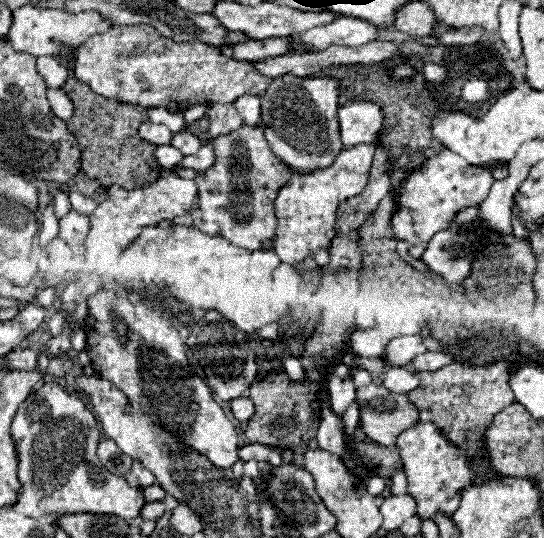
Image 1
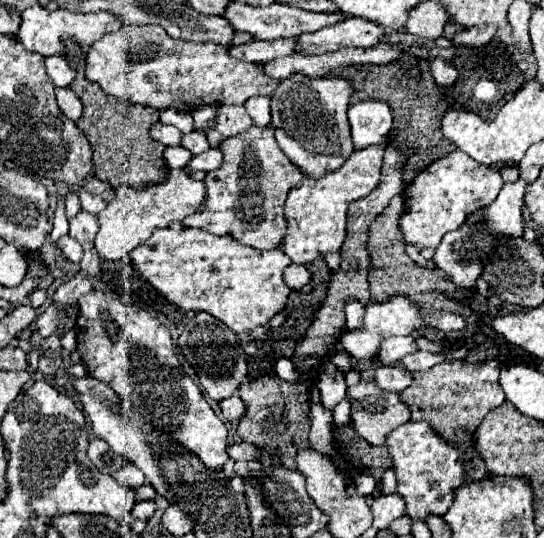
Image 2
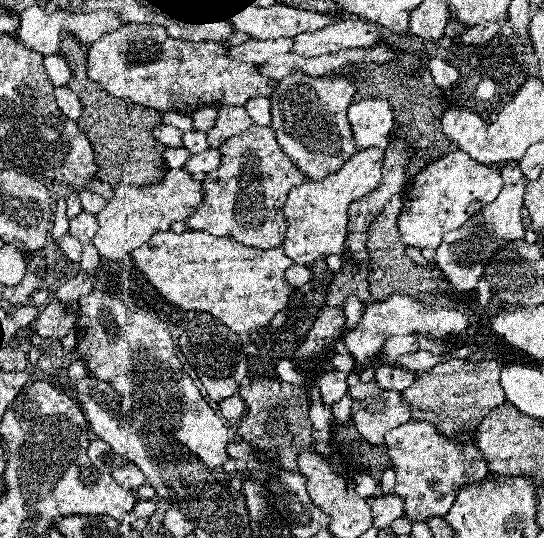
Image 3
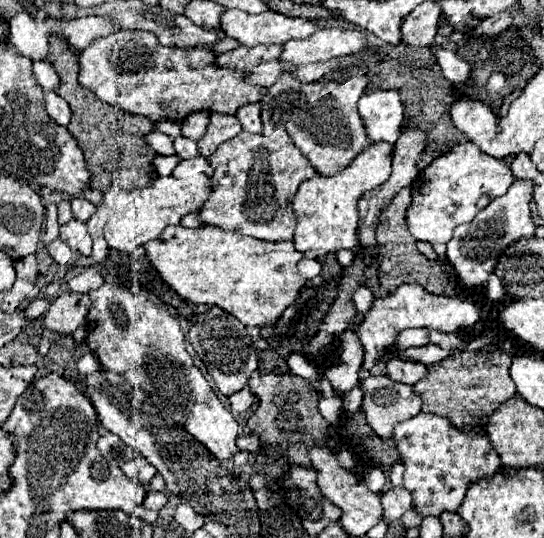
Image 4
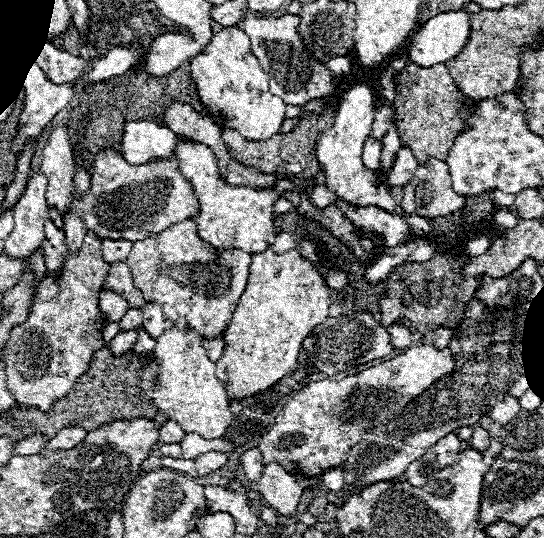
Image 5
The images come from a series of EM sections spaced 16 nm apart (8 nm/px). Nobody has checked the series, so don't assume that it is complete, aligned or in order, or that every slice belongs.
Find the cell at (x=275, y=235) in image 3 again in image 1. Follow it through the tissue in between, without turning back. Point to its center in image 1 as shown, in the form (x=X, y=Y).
(x=236, y=196)

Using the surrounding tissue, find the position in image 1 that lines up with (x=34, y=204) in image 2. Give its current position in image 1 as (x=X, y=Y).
(x=24, y=203)

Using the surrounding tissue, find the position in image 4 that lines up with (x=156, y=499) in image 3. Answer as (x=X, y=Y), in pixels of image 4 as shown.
(x=166, y=492)

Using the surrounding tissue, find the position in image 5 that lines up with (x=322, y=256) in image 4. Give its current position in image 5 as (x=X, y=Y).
(x=274, y=229)

